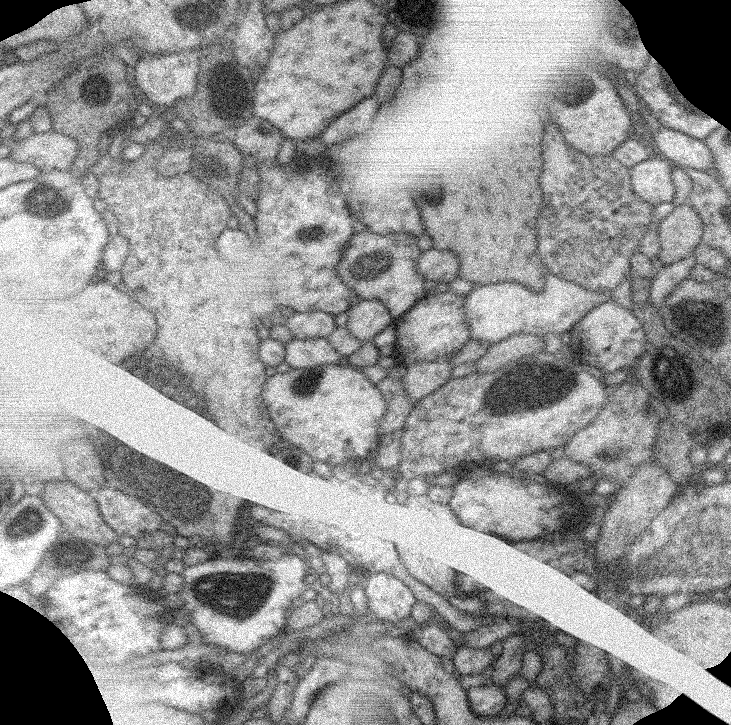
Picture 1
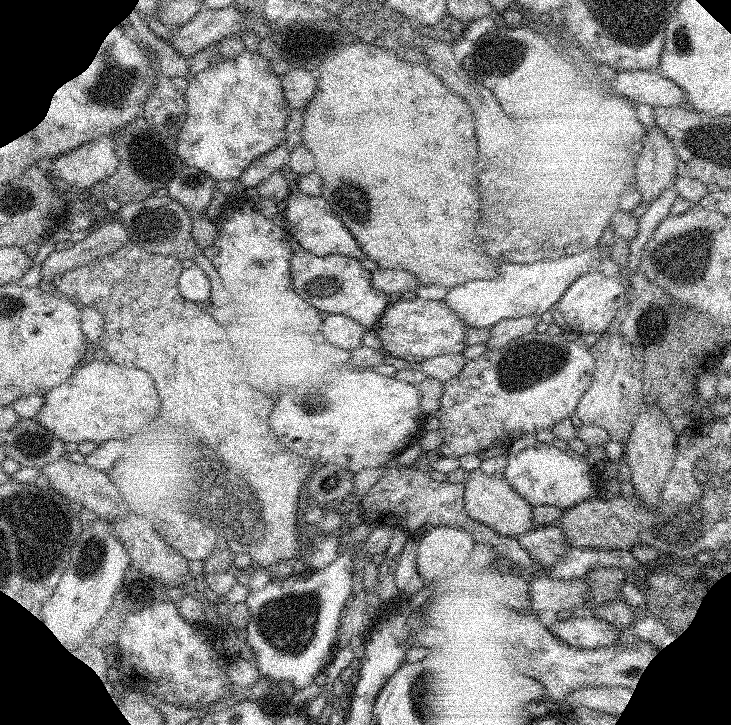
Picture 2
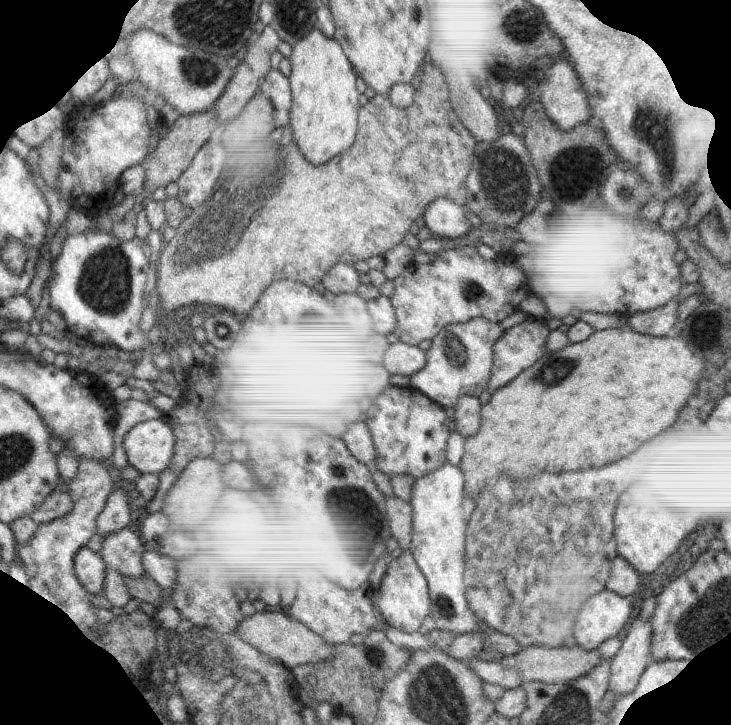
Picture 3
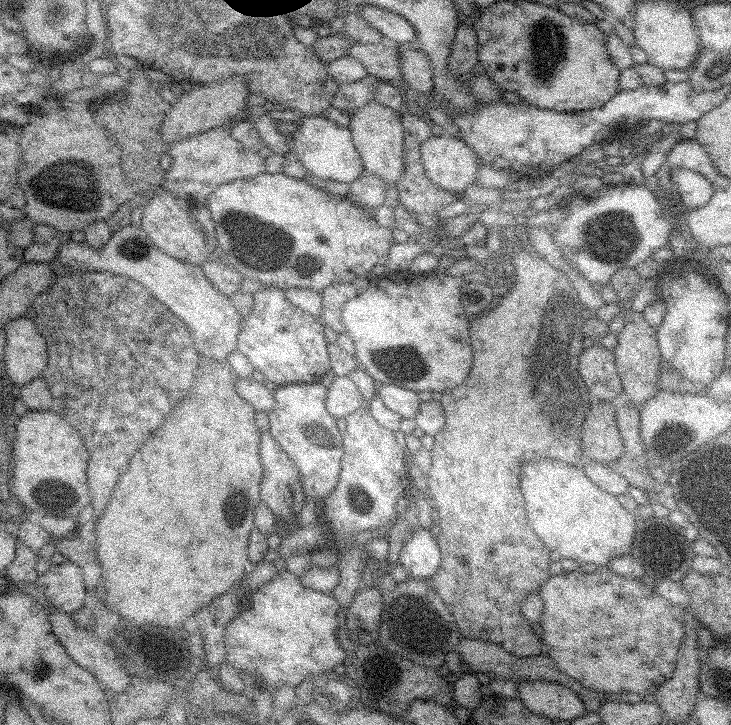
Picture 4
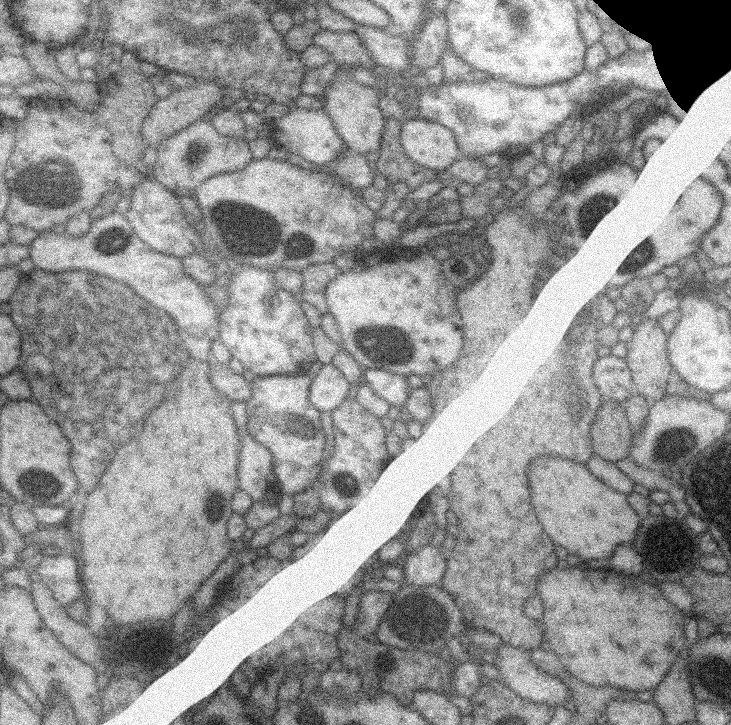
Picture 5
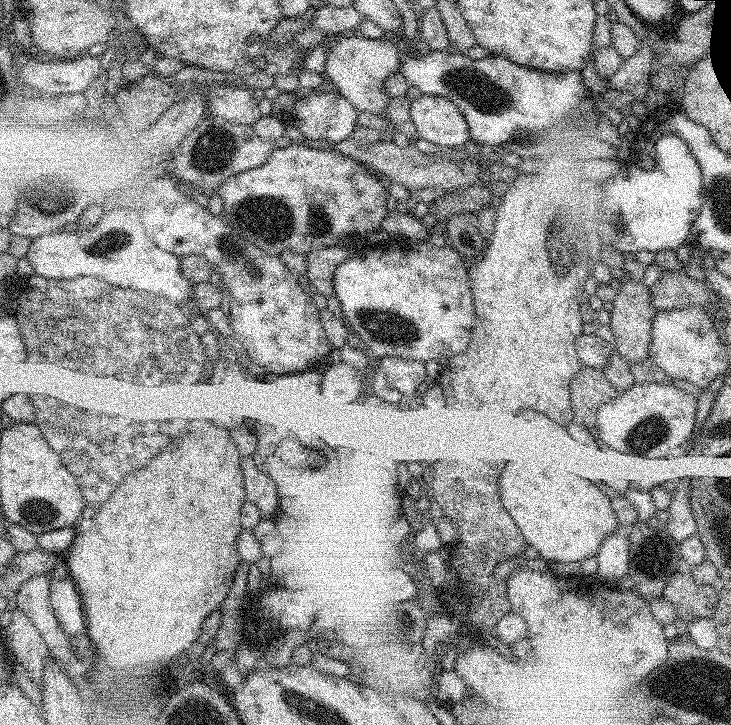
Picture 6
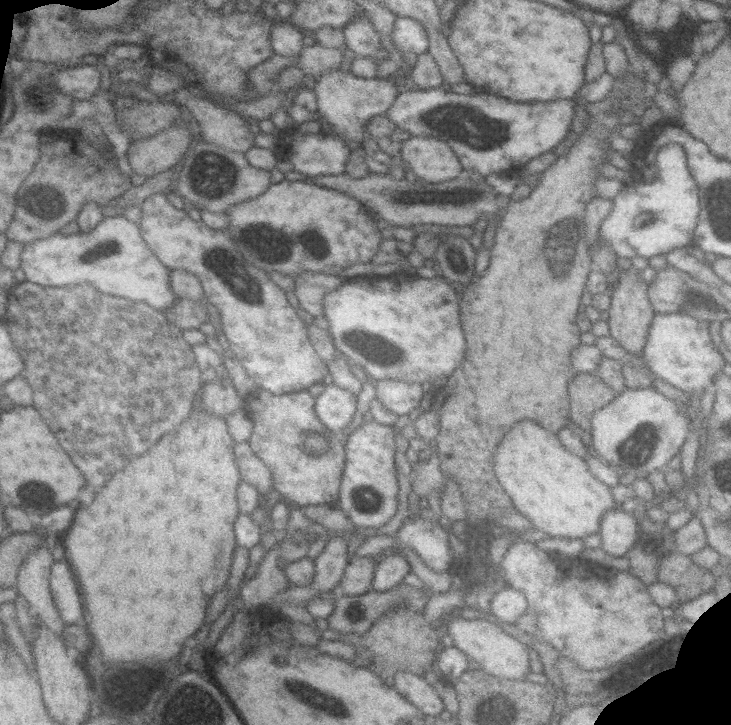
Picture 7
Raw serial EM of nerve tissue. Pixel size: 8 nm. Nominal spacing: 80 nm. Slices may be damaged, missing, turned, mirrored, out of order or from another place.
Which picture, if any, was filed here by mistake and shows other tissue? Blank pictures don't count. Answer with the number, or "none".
none

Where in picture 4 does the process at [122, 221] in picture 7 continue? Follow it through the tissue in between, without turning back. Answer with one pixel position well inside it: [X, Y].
[213, 322]

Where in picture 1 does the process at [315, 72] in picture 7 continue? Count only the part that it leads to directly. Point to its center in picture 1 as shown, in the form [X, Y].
[465, 660]

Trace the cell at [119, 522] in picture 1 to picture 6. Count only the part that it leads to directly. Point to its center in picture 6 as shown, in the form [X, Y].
[594, 351]

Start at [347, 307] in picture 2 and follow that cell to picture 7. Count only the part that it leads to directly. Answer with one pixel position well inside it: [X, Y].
[308, 461]

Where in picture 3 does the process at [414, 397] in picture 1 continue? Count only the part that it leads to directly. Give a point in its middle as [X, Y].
[357, 439]

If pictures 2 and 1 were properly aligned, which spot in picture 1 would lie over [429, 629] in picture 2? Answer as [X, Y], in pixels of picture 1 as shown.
[385, 659]

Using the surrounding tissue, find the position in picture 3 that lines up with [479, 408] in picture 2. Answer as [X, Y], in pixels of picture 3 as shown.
[306, 461]

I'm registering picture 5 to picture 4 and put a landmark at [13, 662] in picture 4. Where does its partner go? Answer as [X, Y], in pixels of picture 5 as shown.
[11, 656]

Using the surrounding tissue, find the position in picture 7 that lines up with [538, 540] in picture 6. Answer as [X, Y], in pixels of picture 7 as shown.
[540, 519]

